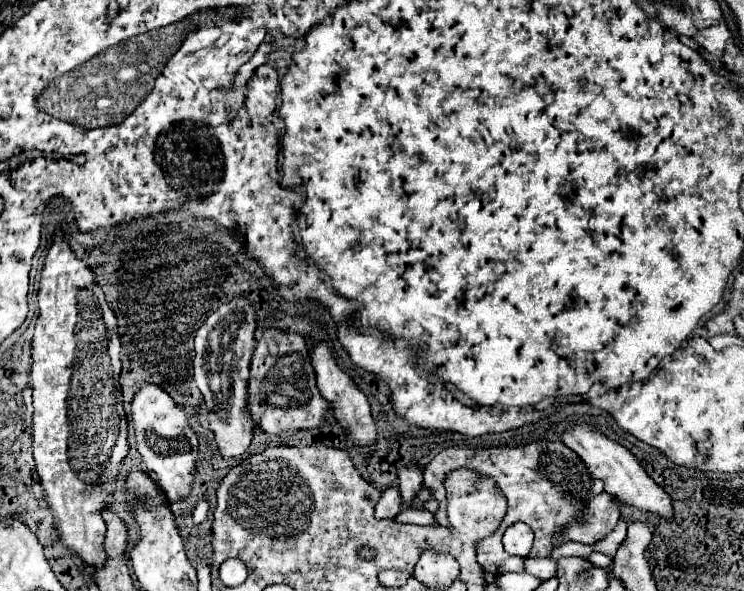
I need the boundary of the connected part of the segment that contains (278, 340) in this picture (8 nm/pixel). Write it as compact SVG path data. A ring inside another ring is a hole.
M268 329L252 353L248 379L248 407L252 421L268 435L288 431L316 429L326 421L330 405L316 387L316 375L310 363L308 343L300 333Z

